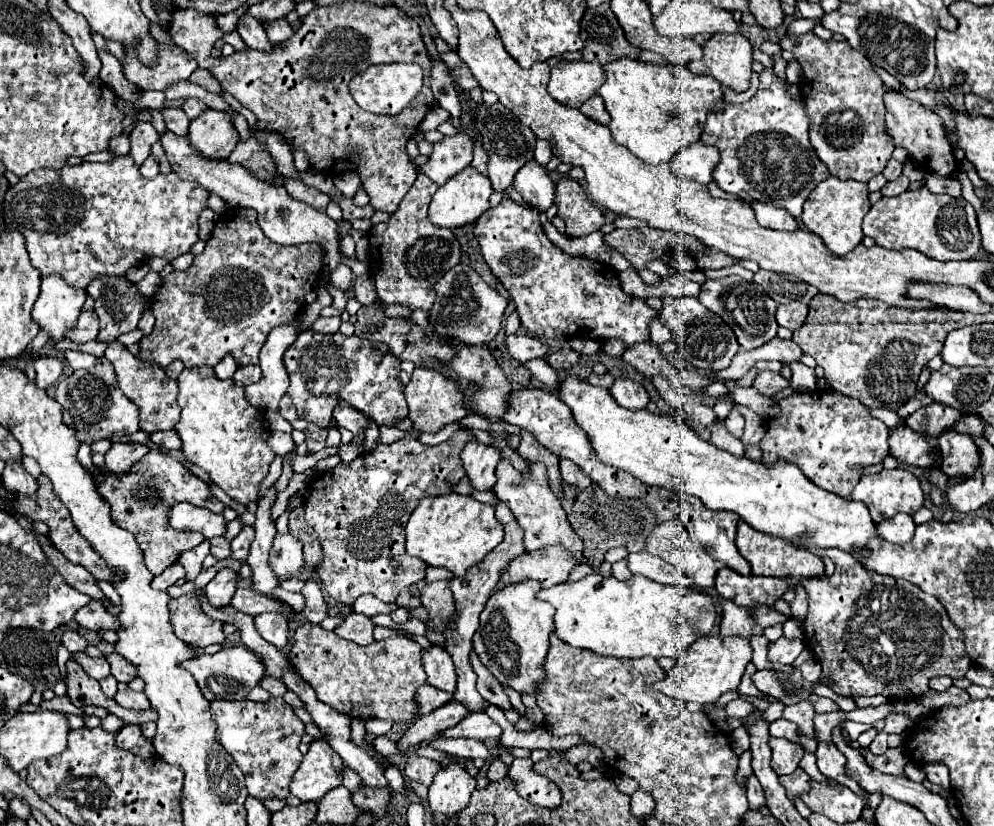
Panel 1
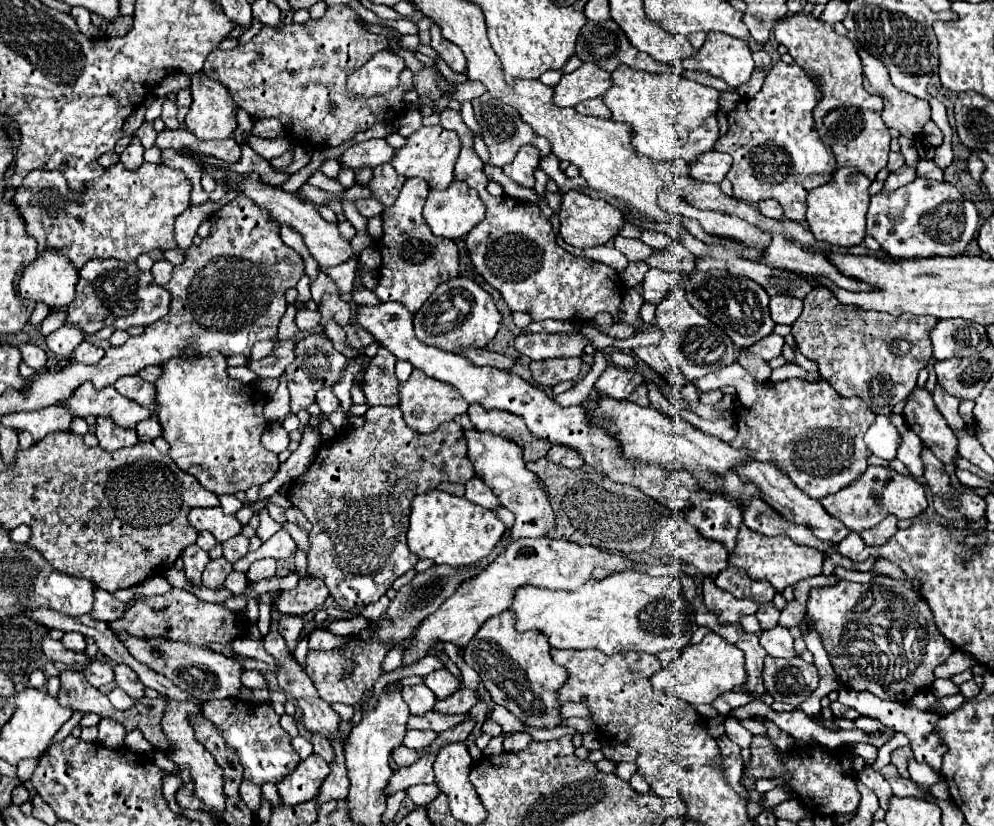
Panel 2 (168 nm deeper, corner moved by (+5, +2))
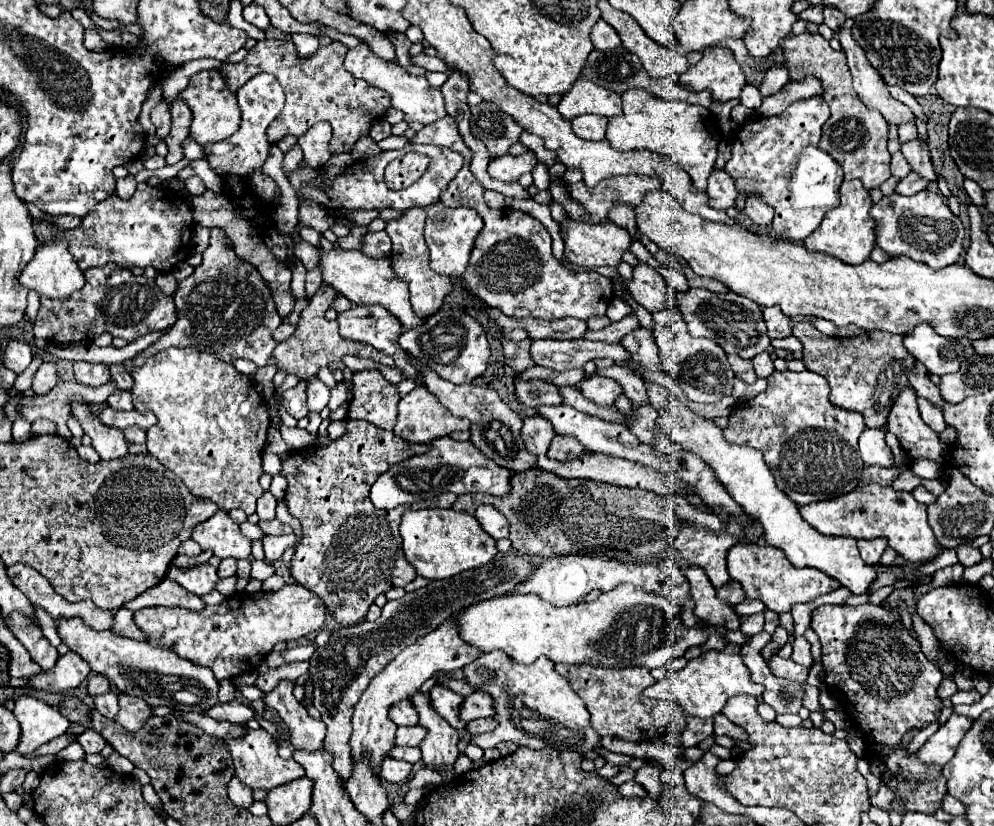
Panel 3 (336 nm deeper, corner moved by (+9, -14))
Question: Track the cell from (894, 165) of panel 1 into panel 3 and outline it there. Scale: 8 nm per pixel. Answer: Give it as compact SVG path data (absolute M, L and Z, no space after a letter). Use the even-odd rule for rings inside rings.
M896 152L896 154L892 156L890 170L892 170L892 176L896 176L896 178L904 178L904 176L910 172L910 166L908 166L906 158L902 156L902 152Z

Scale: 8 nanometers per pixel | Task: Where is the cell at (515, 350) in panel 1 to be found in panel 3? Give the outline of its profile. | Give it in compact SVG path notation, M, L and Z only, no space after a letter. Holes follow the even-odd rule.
M534 340L530 354L538 366L558 372L582 368L594 358L612 358L616 364L624 364L630 358L622 344L588 340Z

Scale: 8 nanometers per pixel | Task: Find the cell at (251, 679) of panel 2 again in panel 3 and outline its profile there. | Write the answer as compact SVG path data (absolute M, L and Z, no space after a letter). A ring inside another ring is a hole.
M230 680L220 682L220 702L232 702L236 698L236 688Z

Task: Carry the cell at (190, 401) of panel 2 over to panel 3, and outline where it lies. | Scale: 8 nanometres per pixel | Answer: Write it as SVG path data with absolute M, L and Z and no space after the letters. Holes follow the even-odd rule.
M168 348L146 360L142 368L134 368L130 374L134 378L134 408L140 412L154 412L158 418L158 422L146 432L148 452L156 456L164 468L172 470L194 496L212 500L224 512L240 508L248 516L254 514L256 500L264 494L258 480L264 474L262 450L270 428L270 414L252 380L240 374L232 364L196 348Z

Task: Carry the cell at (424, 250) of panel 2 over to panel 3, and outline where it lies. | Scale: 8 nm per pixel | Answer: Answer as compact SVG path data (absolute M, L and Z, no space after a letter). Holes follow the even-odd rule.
M416 206L416 208L404 210L404 214L400 218L390 220L384 228L386 234L392 238L392 256L390 256L392 270L396 272L398 278L402 278L408 284L412 308L414 308L416 316L422 316L422 320L428 318L432 312L436 312L444 304L444 298L452 292L452 286L454 286L452 276L440 276L430 268L430 260L426 254L428 248L426 248L426 242L422 236L424 220L426 220L424 208Z

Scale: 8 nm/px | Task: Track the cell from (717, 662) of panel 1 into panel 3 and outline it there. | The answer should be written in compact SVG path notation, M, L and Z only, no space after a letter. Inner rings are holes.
M728 644L724 652L716 650L706 650L698 658L692 658L680 672L666 674L664 680L656 682L654 686L644 690L644 696L648 698L658 698L658 700L670 700L682 706L682 710L690 716L698 718L712 718L722 712L724 704L728 698L738 696L738 694L748 694L748 696L760 696L764 692L764 686L754 684L750 680L750 672L746 664L742 662L742 656L738 652L736 644Z

